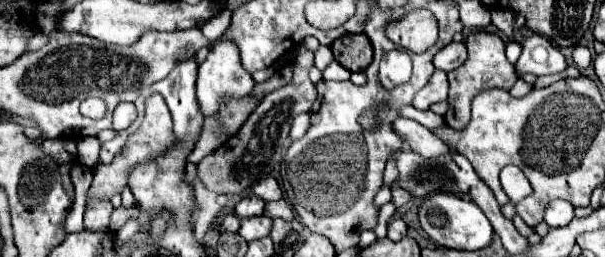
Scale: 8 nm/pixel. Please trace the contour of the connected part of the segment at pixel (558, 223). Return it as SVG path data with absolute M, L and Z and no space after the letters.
M557 199L553 203L549 203L547 211L545 211L545 223L549 227L563 227L573 219L573 205L565 199Z

